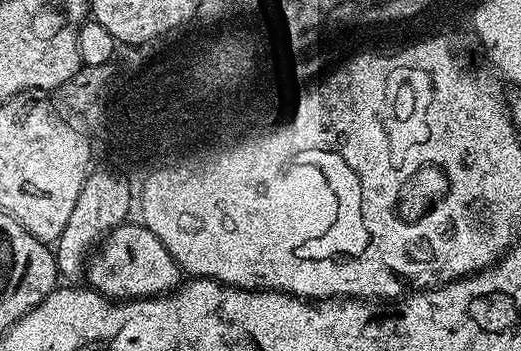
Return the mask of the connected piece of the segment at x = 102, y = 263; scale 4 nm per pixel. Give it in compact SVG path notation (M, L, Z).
M124 222L107 235L87 262L85 280L109 300L141 300L148 296L162 296L179 287L181 269L165 250L165 246L142 222Z

